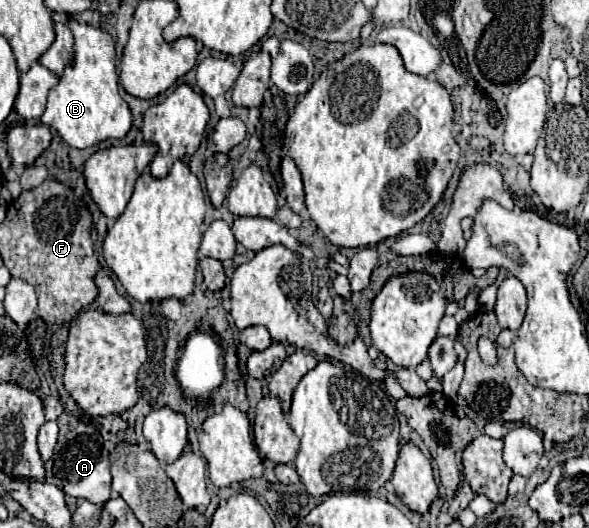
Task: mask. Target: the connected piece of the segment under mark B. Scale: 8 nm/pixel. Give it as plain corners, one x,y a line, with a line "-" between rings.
68,16
68,28
74,34
74,60
70,62
70,66
66,66
66,72
62,74
60,82
50,90
48,106
46,106
44,114
40,116
40,122
56,128
56,132
72,148
90,148
90,146
94,146
102,140
108,140
108,138
124,138
132,126
132,112
118,92
116,50
114,50
116,42
114,42
114,38
98,26
78,22
74,16

